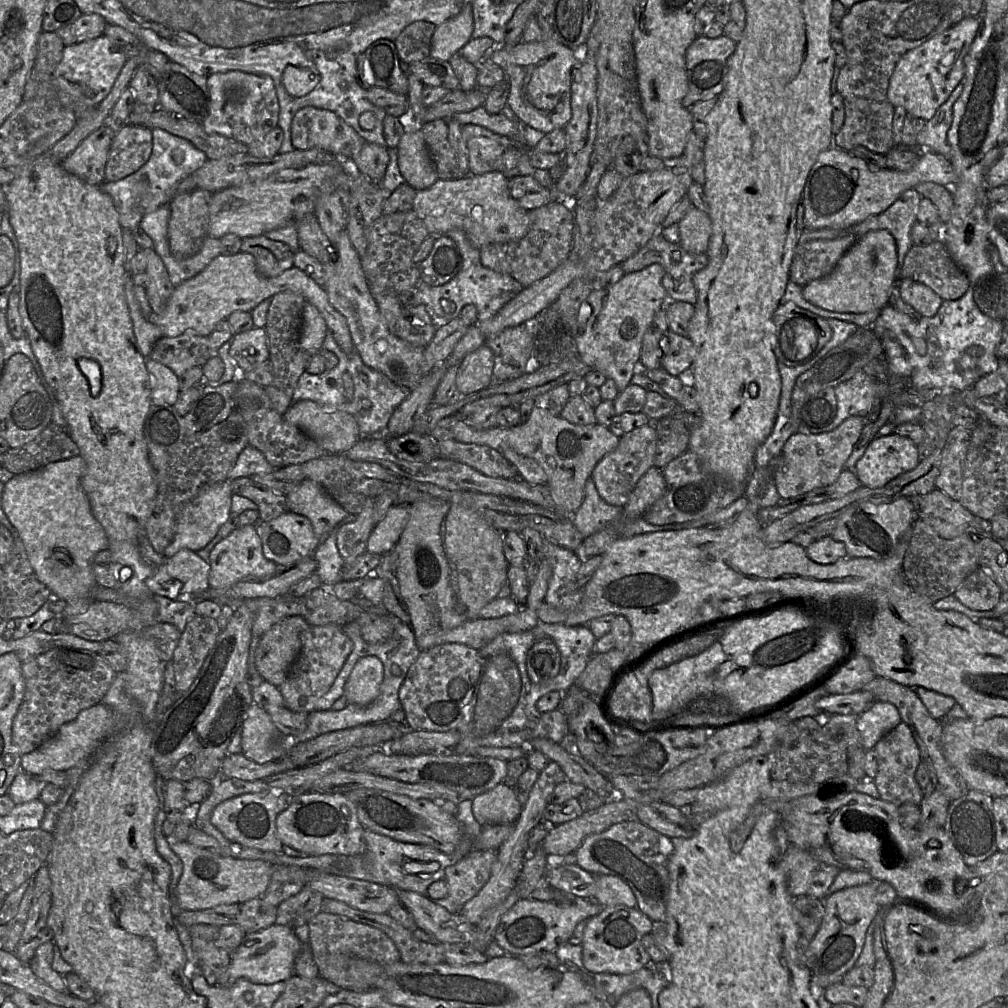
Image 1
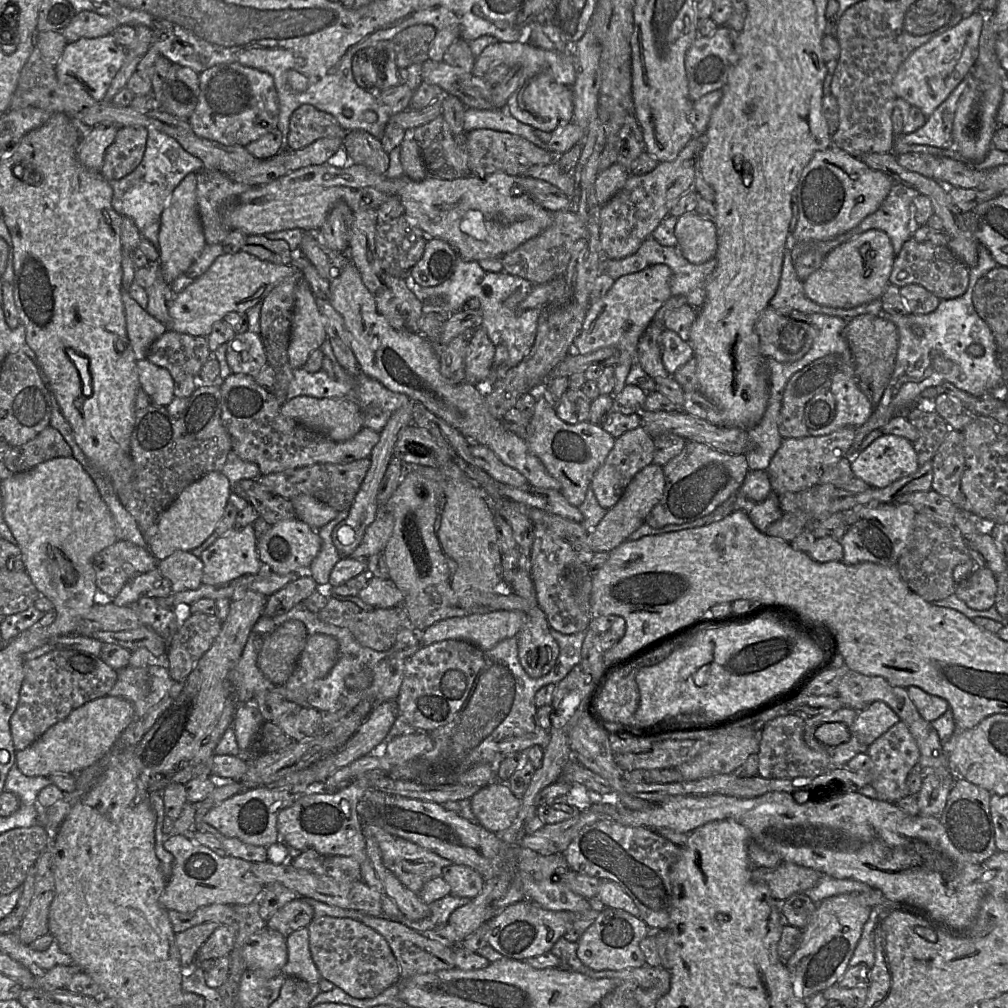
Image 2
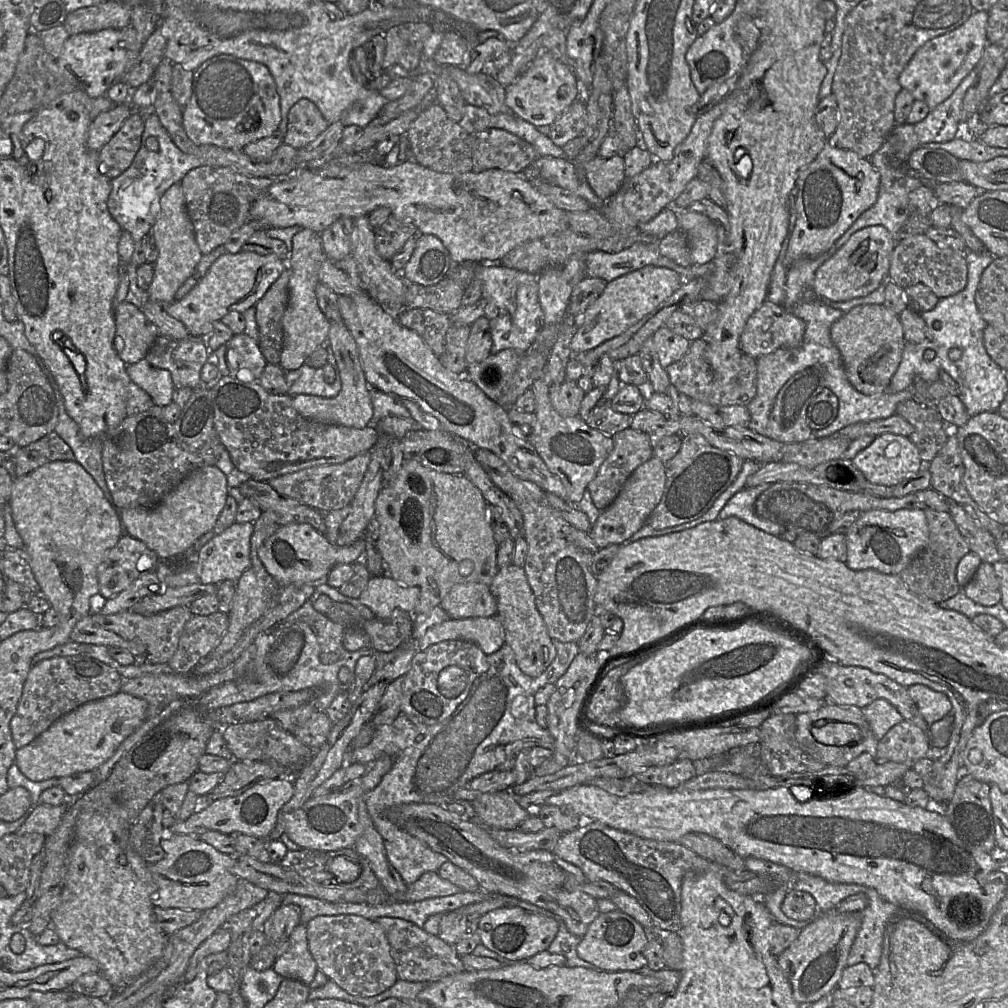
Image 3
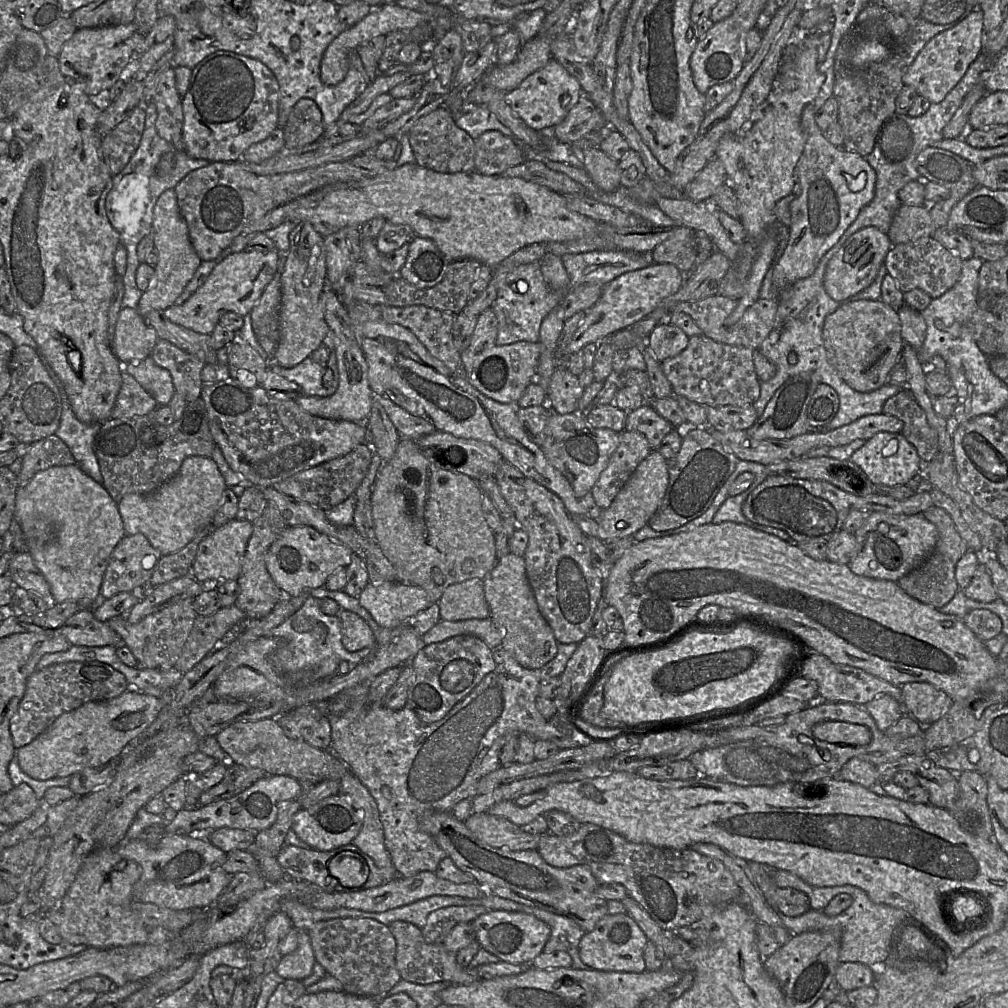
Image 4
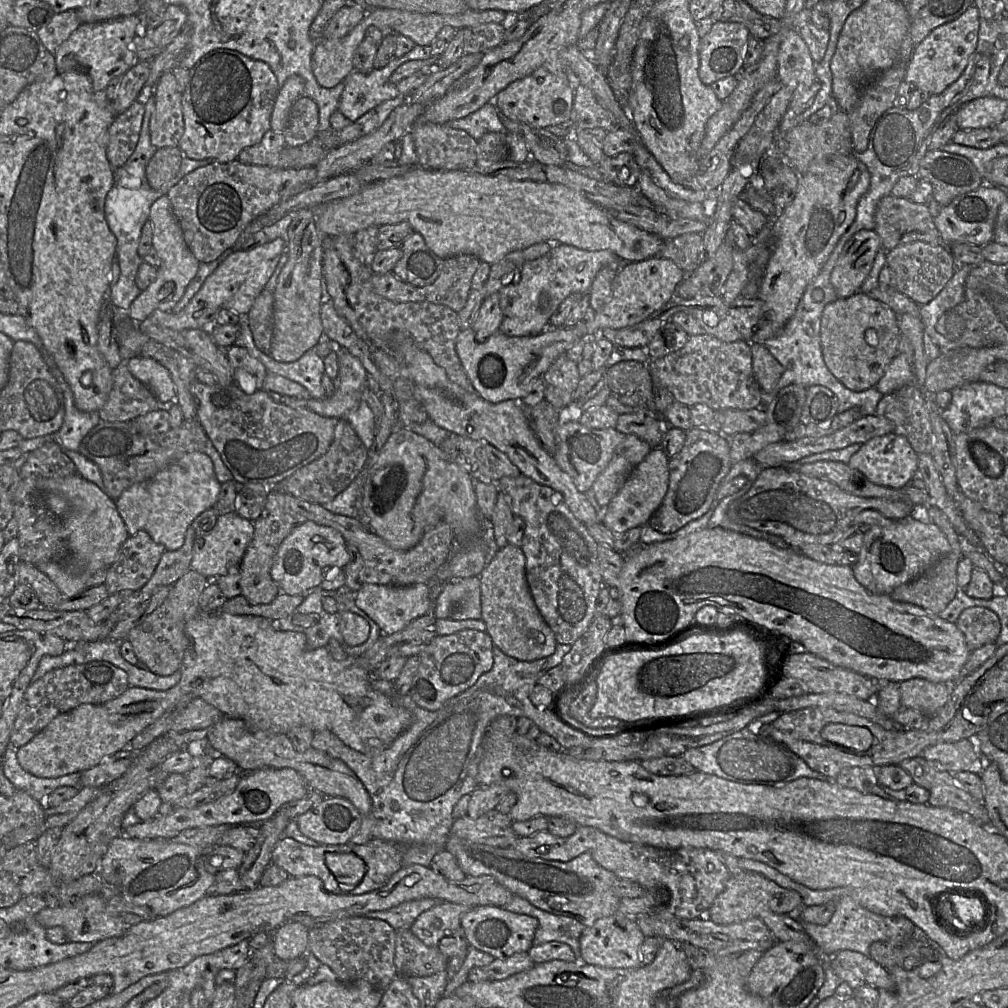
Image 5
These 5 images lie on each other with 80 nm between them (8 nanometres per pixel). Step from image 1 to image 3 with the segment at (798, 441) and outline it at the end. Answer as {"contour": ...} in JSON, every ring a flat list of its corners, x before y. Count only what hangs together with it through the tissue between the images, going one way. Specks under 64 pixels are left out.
{"contour":[[839,437,814,438,798,442,786,443,780,462,797,463,807,468,813,468,830,460,839,459,852,440]]}

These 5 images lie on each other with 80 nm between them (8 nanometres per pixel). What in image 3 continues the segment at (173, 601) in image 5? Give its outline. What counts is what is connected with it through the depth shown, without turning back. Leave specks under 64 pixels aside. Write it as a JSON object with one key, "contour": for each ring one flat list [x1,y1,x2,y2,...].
{"contour":[[176,606,154,615,140,615,132,610,127,610,111,615,97,613,90,616,93,622,103,629,112,631,126,640,139,640,144,643,147,663,164,664,168,663,175,654,184,626,193,615,189,607]]}

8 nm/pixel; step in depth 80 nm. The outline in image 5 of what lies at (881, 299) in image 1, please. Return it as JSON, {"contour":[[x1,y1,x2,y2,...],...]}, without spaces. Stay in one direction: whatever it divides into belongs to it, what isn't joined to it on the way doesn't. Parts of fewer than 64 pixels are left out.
{"contour":[[861,229,849,238,830,276,838,298,847,298,860,291,879,250,881,240,874,230]]}

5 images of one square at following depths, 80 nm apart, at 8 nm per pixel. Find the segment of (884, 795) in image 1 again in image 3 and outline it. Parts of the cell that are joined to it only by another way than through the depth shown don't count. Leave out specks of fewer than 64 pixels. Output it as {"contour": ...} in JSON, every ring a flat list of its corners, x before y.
{"contour":[[903,720,878,741,876,760,913,765,921,758,934,758,936,753,932,749,928,731]]}

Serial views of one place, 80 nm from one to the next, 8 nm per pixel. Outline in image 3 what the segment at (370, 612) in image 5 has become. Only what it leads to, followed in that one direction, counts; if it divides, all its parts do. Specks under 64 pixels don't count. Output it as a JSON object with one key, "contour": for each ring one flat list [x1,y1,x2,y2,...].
{"contour":[[384,574,371,577,358,600,368,607,375,617,385,619,394,611,413,613,419,597,419,587,402,585]]}

